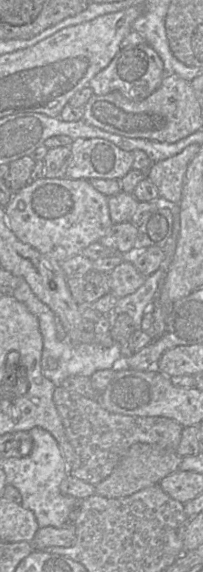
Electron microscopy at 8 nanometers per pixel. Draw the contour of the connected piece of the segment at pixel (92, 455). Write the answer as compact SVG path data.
M62 386L55 388L53 401L75 452L69 474L94 486L112 473L133 444L146 443L175 451L181 441L183 427L173 419L112 413L103 408L97 399L86 398Z

